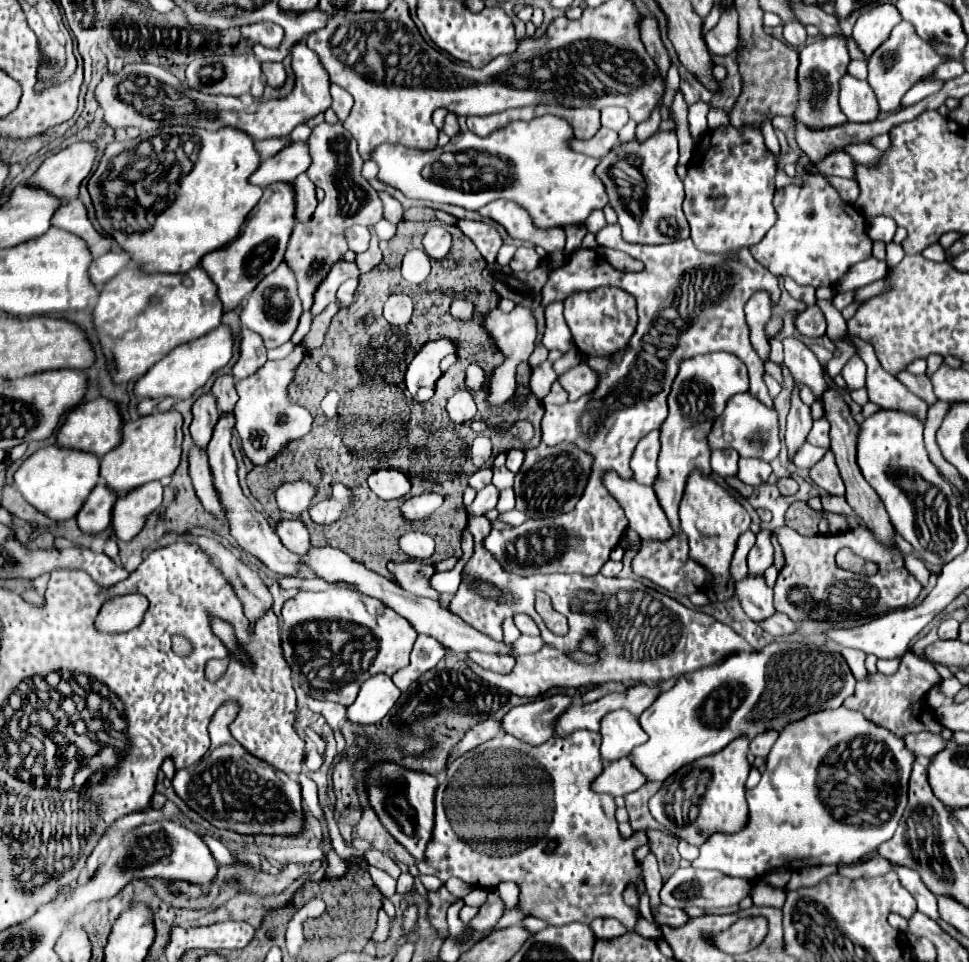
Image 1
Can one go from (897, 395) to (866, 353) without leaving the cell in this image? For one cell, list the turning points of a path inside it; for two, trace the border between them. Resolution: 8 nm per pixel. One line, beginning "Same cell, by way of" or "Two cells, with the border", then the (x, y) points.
Same cell, by way of (886, 388), (871, 376), (871, 368)

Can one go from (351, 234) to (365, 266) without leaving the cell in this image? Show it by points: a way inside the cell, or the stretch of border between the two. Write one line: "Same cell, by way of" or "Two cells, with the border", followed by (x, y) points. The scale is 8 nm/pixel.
Two cells, with the border (357, 255), (364, 253), (370, 247), (371, 231), (369, 231), (369, 227)

